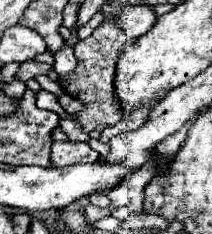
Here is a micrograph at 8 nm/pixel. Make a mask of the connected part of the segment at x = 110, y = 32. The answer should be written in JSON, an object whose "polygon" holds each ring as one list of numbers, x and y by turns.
{"polygon":[[111,18,111,20,103,20,101,26,97,26,89,38,79,40,73,46,79,64,73,70,73,74,63,76,59,80,61,80,61,84,63,84,63,88,67,90,69,96,79,98,87,104,87,110,77,114,77,122,83,126,83,130,87,134,97,124,117,124,123,118,121,102,117,102,117,90,113,86,113,78,117,76,117,58,121,56,121,50,125,50,125,46,129,42,131,40,125,34,125,30,121,30,117,26,117,18]]}

